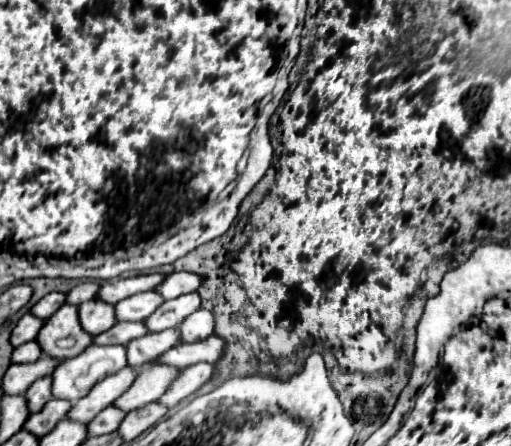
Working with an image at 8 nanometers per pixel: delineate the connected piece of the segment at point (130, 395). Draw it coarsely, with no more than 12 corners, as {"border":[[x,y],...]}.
{"border":[[164,364],[140,370],[132,388],[114,402],[132,412],[170,388],[180,370]]}

